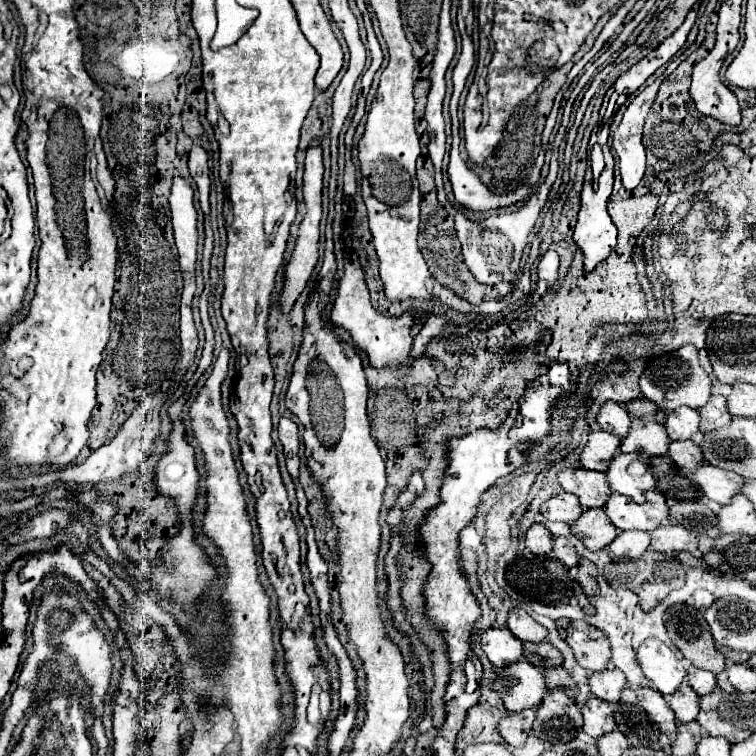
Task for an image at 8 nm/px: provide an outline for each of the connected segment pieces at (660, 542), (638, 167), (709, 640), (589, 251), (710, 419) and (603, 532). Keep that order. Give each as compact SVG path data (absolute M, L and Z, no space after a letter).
M659 526L651 532L651 546L663 554L677 552L695 552L697 536L693 536L685 526Z
M663 76L657 78L651 86L647 86L631 100L613 136L613 150L619 156L619 168L625 188L635 188L645 174L645 148L641 142L641 134L645 118L649 116L649 110L663 80Z
M687 604L671 606L665 612L665 626L671 642L693 666L711 670L713 674L723 672L725 656L717 650L711 630L697 608Z
M587 170L585 184L583 184L583 190L581 190L579 220L577 220L577 226L575 226L575 232L573 232L573 240L577 242L577 246L585 254L585 270L587 272L593 270L601 260L605 260L615 250L615 244L617 244L617 228L611 222L609 212L607 212L607 200L611 196L611 186L613 184L607 184L603 180L595 180L593 172Z
M713 394L709 398L709 402L699 408L699 414L701 414L701 432L707 434L707 432L713 432L715 428L723 428L727 424L731 424L733 416L727 412L727 398L725 396L719 396L719 394Z
M597 508L597 510L585 510L581 518L571 524L571 532L577 534L591 552L599 552L607 548L621 530L615 528L615 524L607 520L607 514Z

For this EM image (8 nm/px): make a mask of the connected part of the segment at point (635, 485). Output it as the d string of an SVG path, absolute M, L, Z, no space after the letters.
M617 454L611 460L611 466L607 470L607 480L609 480L613 492L625 494L635 500L635 498L643 496L643 492L657 486L651 462L645 458L649 458L649 456Z

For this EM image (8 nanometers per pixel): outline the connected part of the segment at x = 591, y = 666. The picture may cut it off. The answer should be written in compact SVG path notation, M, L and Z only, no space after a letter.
M573 620L567 626L567 644L573 648L577 662L589 672L603 672L611 660L609 640L599 628L585 620Z

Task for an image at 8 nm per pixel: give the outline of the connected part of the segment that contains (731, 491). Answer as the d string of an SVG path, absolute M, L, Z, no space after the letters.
M703 466L697 472L689 474L705 498L717 500L719 504L729 504L733 496L741 494L743 478L737 472L729 472L715 466Z

